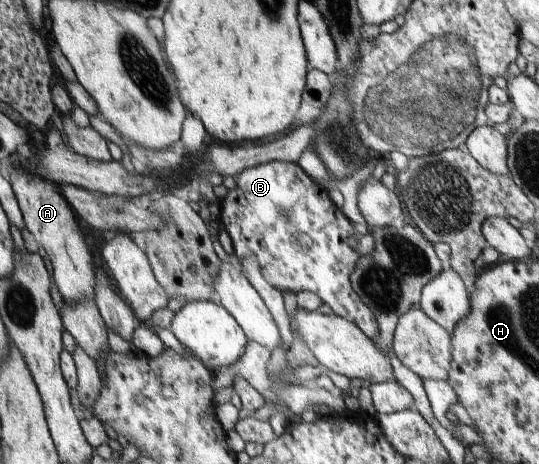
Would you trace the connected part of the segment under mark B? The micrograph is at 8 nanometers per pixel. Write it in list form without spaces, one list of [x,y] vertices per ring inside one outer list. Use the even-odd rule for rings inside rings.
[[[269,162],[264,163],[258,166],[253,166],[240,171],[240,174],[235,176],[236,186],[235,188],[228,189],[227,194],[220,198],[220,224],[221,228],[226,230],[233,242],[233,251],[236,254],[238,259],[246,258],[248,255],[257,256],[262,274],[264,278],[270,282],[270,284],[275,288],[276,293],[281,291],[294,292],[298,294],[300,291],[310,291],[314,294],[317,294],[324,302],[326,309],[330,312],[336,313],[342,318],[347,318],[350,322],[353,322],[358,326],[366,336],[369,336],[371,339],[375,337],[377,333],[377,322],[375,321],[372,311],[361,301],[361,298],[354,292],[354,289],[351,285],[350,275],[354,270],[354,267],[357,265],[357,260],[360,258],[360,255],[368,254],[372,252],[375,242],[373,236],[370,232],[365,235],[356,233],[352,223],[348,220],[348,217],[334,205],[334,202],[330,199],[328,191],[324,186],[319,185],[315,180],[312,180],[310,176],[302,170],[302,167],[298,163],[289,163],[289,162]],[[350,238],[356,238],[356,246],[354,248],[350,246]]]

